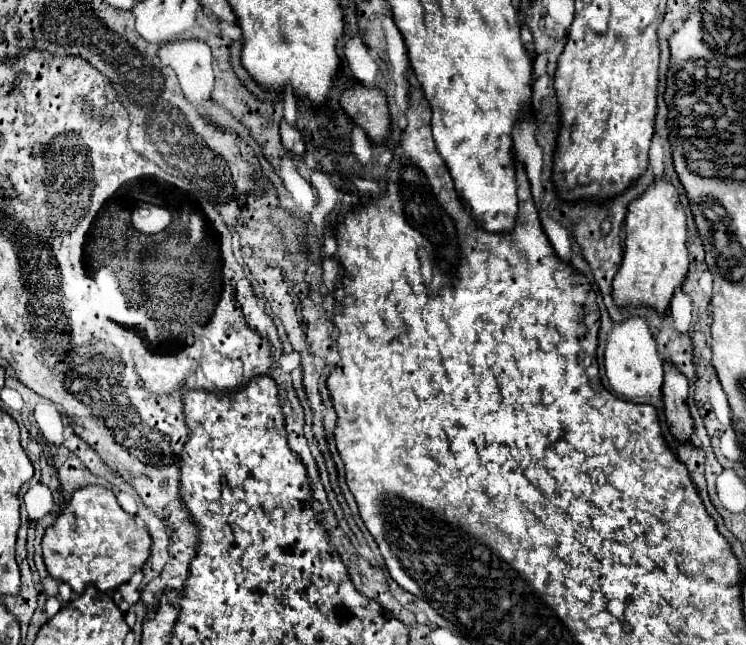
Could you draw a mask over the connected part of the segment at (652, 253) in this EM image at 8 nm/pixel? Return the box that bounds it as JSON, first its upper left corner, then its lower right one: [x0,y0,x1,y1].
[612,176,688,314]

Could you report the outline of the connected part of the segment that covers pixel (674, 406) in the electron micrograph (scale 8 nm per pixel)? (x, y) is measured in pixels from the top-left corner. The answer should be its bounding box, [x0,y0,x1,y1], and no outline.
[664,364,694,444]

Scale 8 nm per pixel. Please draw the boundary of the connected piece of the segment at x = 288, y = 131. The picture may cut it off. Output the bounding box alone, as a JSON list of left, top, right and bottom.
[280,120,306,156]

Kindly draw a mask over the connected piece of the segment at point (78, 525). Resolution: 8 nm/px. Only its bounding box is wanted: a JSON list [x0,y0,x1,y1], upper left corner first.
[42,486,152,594]

